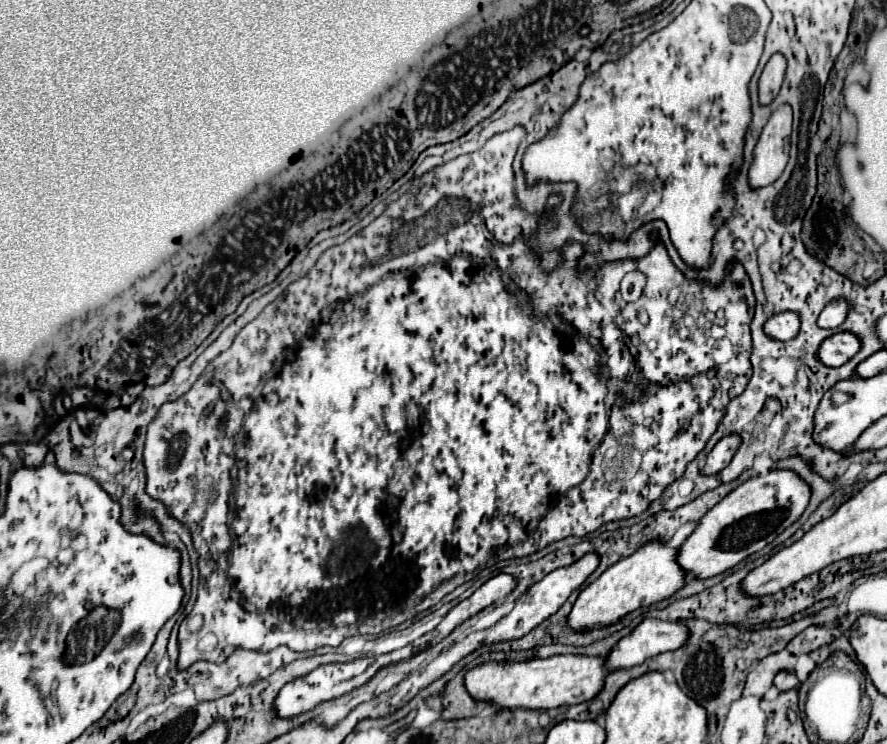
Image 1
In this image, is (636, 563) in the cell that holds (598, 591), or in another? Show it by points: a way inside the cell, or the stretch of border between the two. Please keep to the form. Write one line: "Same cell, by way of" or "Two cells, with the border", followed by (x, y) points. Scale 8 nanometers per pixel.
Same cell, by way of (610, 588), (627, 577)

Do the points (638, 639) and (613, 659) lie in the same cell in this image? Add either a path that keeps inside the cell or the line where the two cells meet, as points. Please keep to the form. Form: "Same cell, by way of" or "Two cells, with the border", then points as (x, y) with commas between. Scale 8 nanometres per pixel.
Same cell, by way of (626, 651)

